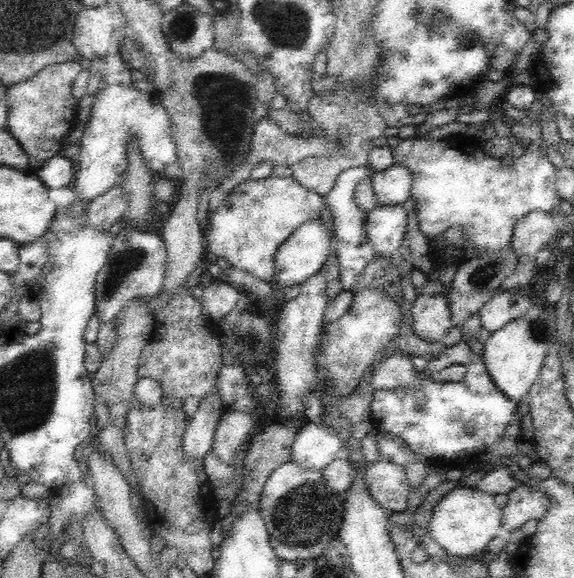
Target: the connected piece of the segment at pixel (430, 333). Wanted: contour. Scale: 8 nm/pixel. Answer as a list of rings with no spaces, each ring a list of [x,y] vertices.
[[[418,295],[412,304],[413,333],[424,341],[441,341],[453,327],[446,295]]]

